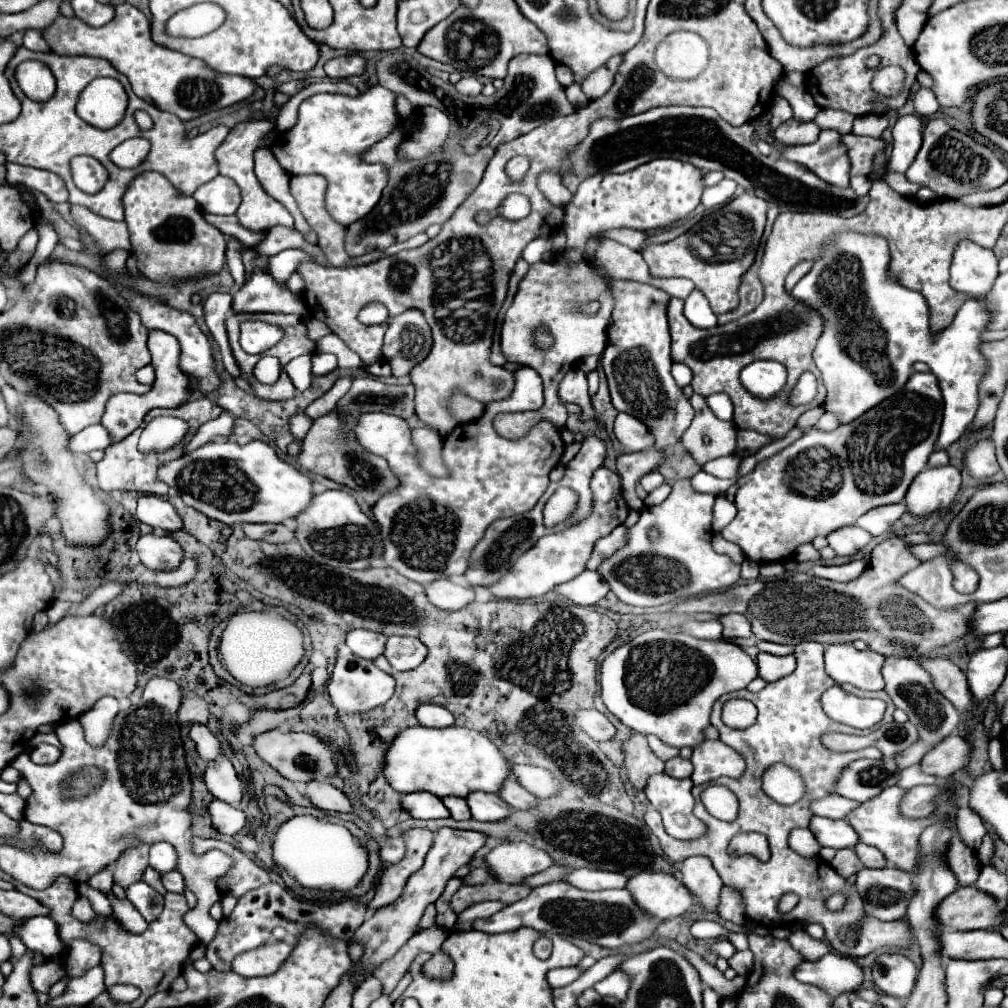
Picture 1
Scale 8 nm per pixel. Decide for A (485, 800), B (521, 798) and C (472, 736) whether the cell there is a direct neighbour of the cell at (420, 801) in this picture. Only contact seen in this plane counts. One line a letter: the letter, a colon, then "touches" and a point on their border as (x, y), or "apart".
A: apart
B: apart
C: touches (423, 791)

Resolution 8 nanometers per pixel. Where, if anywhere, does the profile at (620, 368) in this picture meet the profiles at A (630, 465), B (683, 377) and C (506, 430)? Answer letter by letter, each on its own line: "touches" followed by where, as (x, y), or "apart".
A: touches (659, 449)
B: touches (673, 377)
C: touches (611, 299)

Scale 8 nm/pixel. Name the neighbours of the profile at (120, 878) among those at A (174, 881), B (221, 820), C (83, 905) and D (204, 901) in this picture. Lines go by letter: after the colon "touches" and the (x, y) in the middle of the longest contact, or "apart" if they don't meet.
A: apart
B: apart
C: apart
D: touches (129, 850)

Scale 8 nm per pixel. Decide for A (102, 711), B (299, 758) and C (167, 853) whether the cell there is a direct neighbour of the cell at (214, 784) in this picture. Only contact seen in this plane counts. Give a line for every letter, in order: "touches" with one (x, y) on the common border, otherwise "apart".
A: apart
B: apart
C: apart

